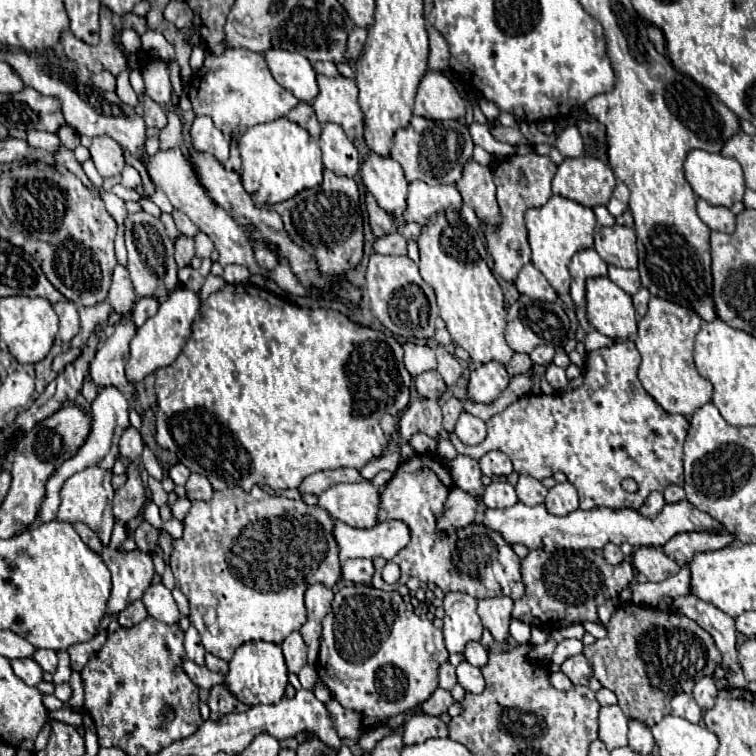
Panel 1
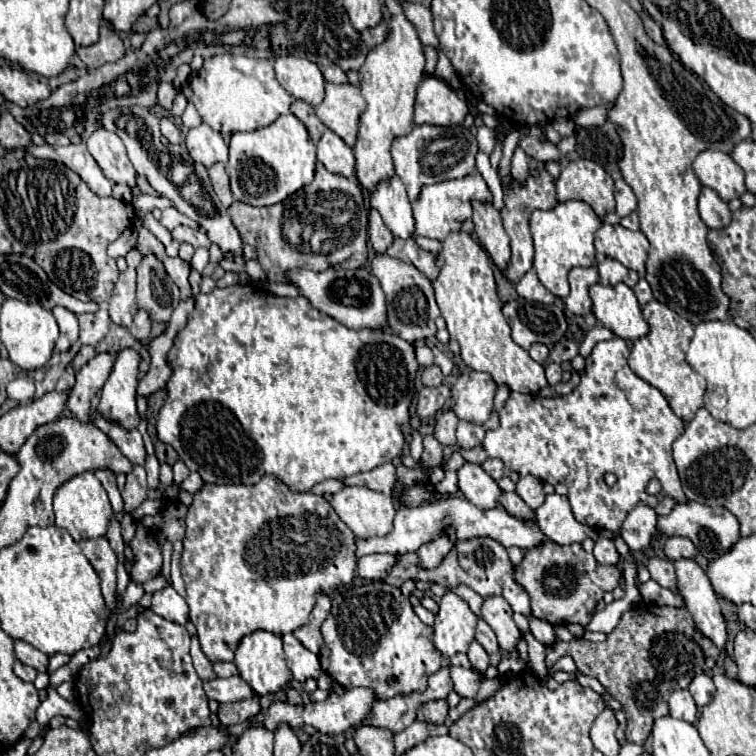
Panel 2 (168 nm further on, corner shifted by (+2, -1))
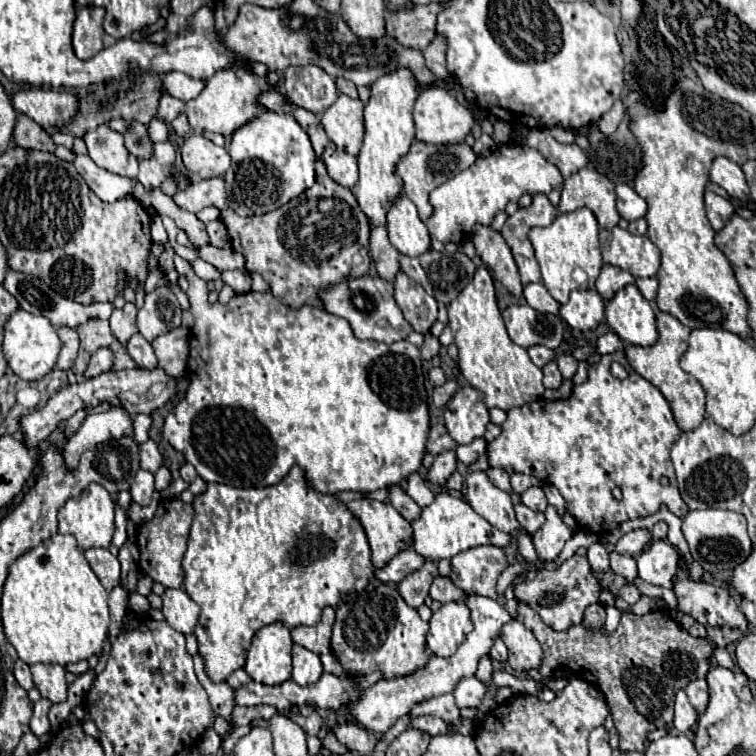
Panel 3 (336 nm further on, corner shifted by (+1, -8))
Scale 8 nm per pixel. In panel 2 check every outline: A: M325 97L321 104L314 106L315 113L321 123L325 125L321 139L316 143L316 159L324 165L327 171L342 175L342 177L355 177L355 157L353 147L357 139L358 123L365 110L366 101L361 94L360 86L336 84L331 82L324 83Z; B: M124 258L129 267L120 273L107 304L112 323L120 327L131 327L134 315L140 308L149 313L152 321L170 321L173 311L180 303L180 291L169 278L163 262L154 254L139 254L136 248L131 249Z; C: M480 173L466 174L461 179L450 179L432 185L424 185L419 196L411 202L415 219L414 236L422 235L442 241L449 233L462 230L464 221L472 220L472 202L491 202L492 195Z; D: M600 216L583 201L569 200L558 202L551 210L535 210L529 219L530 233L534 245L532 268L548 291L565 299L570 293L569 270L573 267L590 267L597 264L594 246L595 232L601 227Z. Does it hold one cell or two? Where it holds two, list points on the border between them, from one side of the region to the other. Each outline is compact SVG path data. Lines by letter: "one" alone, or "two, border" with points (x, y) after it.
A: two, border (325, 128), (330, 128), (351, 148)
B: two, border (142, 254), (135, 267), (135, 299), (140, 307)
C: one
D: one

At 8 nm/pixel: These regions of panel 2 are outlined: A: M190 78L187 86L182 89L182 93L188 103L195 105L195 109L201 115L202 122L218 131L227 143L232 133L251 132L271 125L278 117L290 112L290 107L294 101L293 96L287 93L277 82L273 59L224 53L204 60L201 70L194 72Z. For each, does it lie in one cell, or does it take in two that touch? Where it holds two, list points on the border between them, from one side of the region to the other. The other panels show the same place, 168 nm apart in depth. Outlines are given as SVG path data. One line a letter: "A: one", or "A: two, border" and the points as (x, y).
A: one

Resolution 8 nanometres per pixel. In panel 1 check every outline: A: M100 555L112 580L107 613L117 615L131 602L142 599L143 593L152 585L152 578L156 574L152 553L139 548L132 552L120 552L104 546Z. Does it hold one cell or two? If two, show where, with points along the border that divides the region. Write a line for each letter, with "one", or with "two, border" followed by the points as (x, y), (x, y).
A: one

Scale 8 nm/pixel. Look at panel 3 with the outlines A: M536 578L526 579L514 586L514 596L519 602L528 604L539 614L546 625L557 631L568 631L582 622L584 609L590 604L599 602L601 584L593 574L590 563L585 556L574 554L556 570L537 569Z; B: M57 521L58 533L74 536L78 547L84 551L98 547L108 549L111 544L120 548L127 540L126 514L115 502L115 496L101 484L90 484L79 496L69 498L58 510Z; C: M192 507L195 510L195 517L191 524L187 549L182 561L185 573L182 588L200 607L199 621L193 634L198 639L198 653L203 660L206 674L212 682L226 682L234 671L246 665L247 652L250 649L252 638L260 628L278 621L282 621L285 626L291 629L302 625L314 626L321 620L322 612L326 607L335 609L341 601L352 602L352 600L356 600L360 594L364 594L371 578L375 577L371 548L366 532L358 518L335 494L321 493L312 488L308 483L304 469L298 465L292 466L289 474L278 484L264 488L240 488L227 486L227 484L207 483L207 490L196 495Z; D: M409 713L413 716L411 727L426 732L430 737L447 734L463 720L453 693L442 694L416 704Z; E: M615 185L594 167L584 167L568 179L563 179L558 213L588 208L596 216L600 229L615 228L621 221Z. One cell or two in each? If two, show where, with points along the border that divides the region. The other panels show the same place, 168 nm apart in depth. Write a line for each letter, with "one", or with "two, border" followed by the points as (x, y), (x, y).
A: one
B: two, border (117, 505), (114, 508), (114, 531), (111, 543)
C: one
D: two, border (413, 717), (423, 714), (435, 715), (449, 729)
E: one

